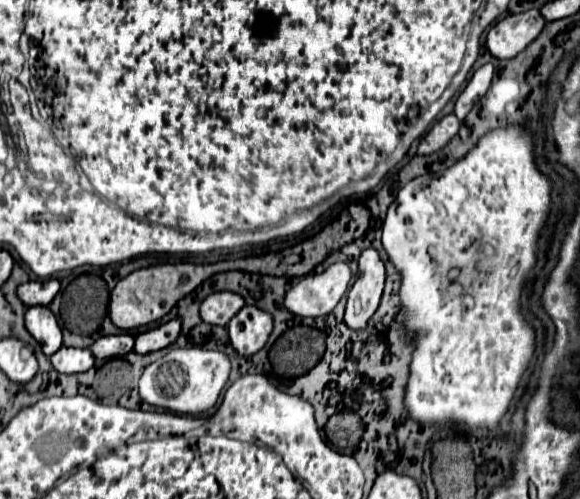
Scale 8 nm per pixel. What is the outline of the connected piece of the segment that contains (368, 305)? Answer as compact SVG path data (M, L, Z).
M366 248L360 254L360 268L358 268L356 282L348 292L344 322L350 328L354 330L364 328L370 316L376 312L384 290L384 276L386 270L380 254L374 248Z

